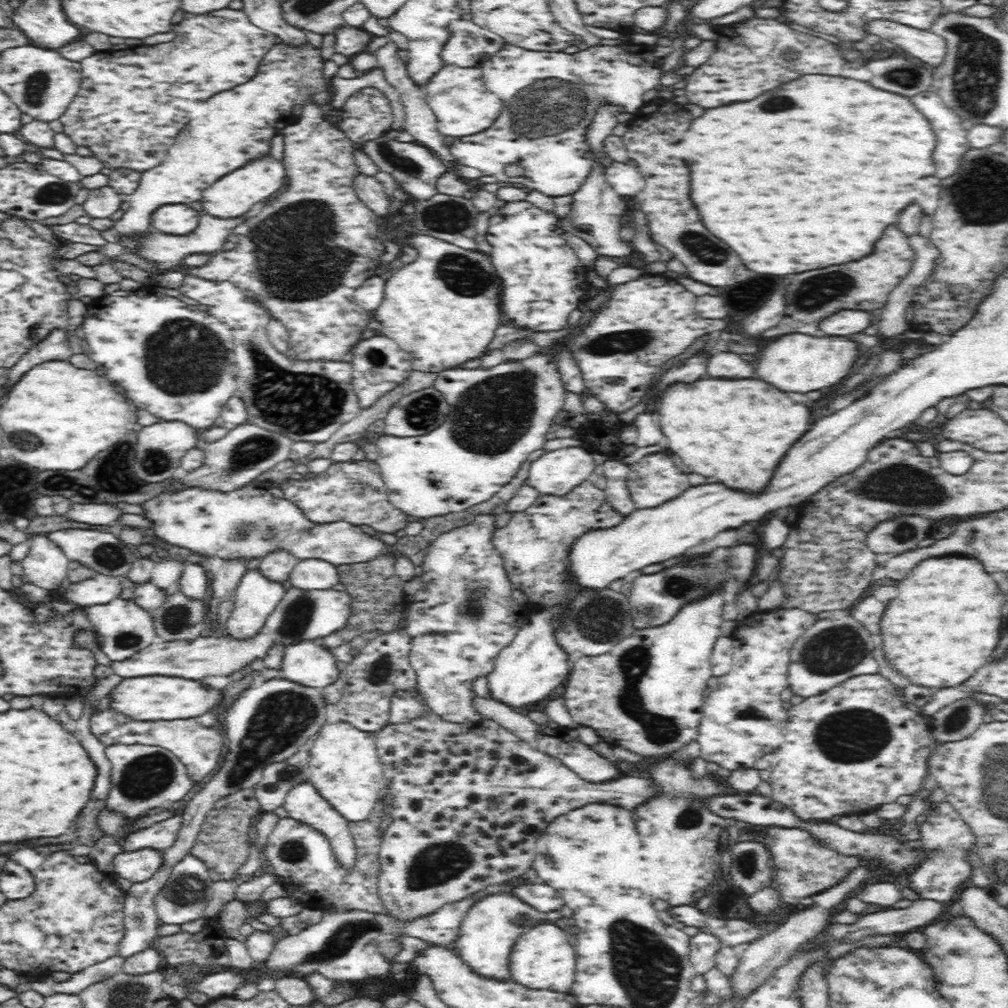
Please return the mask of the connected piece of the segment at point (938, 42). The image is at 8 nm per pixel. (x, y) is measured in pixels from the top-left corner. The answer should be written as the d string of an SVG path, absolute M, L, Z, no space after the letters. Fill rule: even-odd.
M874 20L866 29L880 38L894 42L910 58L924 62L932 69L932 74L946 58L946 41L929 30L907 27L891 20Z

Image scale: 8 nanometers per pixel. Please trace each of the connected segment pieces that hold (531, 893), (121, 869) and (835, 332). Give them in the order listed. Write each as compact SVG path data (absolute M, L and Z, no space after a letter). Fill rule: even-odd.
M522 884L512 890L508 890L508 895L518 898L528 906L538 910L538 912L548 912L556 910L564 905L563 900L554 888L546 884Z
M143 849L132 852L120 852L112 858L114 874L133 883L150 880L154 871L161 865L162 852Z
M842 310L821 320L820 333L828 337L846 337L863 332L872 324L872 312L863 310Z

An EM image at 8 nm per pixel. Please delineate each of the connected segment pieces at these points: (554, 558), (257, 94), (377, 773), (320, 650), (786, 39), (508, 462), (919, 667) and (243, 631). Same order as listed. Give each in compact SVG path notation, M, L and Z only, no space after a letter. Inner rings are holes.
M588 480L562 496L538 495L534 504L514 513L506 526L494 530L491 543L504 562L510 584L516 584L512 587L520 589L532 602L551 605L567 597L573 589L565 580L567 550L571 542L578 534L594 528L594 524L606 528L606 524L615 525L622 520L622 514L606 500L604 490Z
M311 43L302 46L300 50L293 50L285 44L276 44L269 50L260 66L258 74L250 82L241 86L230 88L218 96L210 98L206 106L212 106L210 118L200 122L190 122L186 128L186 136L182 132L178 134L175 144L170 147L162 164L141 173L138 188L125 198L130 202L130 208L126 210L122 218L114 221L114 229L119 235L133 235L152 230L149 226L151 212L163 204L189 204L201 200L200 192L210 188L222 177L244 168L252 160L258 160L262 156L268 156L271 149L273 136L280 133L286 126L286 118L292 114L292 107L305 103L308 97L315 93L329 90L330 81L323 76L323 61L321 60L321 49L314 48Z
M339 721L324 724L312 740L309 751L311 786L349 823L367 820L380 801L382 790L382 761L375 747L375 733Z
M304 640L284 648L281 674L284 680L321 690L339 683L340 673L336 662L336 657L318 641Z
M752 18L740 21L740 24L726 25L724 28L714 28L718 38L715 40L716 50L708 57L708 62L696 68L688 76L686 96L692 104L698 104L702 108L718 108L728 106L732 102L748 102L760 96L762 92L774 90L790 80L796 80L806 74L830 74L830 76L842 76L842 70L846 64L838 60L838 52L834 52L834 44L822 38L816 38L813 33L804 32L791 24L775 19Z
M535 353L529 356L525 360L520 362L504 362L490 369L477 368L475 370L463 369L460 370L444 370L440 372L440 376L436 378L434 386L446 396L446 402L450 406L450 414L448 418L442 422L438 428L423 434L422 436L399 437L383 435L380 436L373 445L378 451L378 458L376 463L378 465L381 478L383 483L387 487L387 493L389 501L392 506L396 506L398 510L402 510L402 513L407 516L414 516L414 518L432 518L434 516L444 516L454 512L462 512L462 510L468 510L470 506L480 504L490 499L496 492L500 491L501 488L508 484L512 478L514 478L519 470L521 464L525 462L528 455L534 450L542 449L544 443L547 441L546 433L550 430L550 422L554 422L554 418L563 410L565 402L565 392L567 391L560 380L560 375L552 363L552 356L546 358L546 354Z
M932 558L912 568L898 584L898 596L892 598L882 614L879 641L882 654L894 672L904 674L911 685L923 686L937 692L940 688L962 687L964 682L984 664L998 642L1002 594L996 582L982 572L974 560L966 558Z
M257 568L246 571L244 576L238 581L234 591L235 600L232 601L231 615L226 620L226 632L236 638L249 637L264 626L263 622L266 620L266 617L276 608L279 600L282 600L284 586L281 582L266 577Z

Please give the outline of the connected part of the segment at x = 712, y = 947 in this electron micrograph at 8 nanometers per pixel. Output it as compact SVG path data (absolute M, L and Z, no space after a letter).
M700 932L689 937L690 963L695 976L703 976L715 966L714 956L722 946L713 934Z

